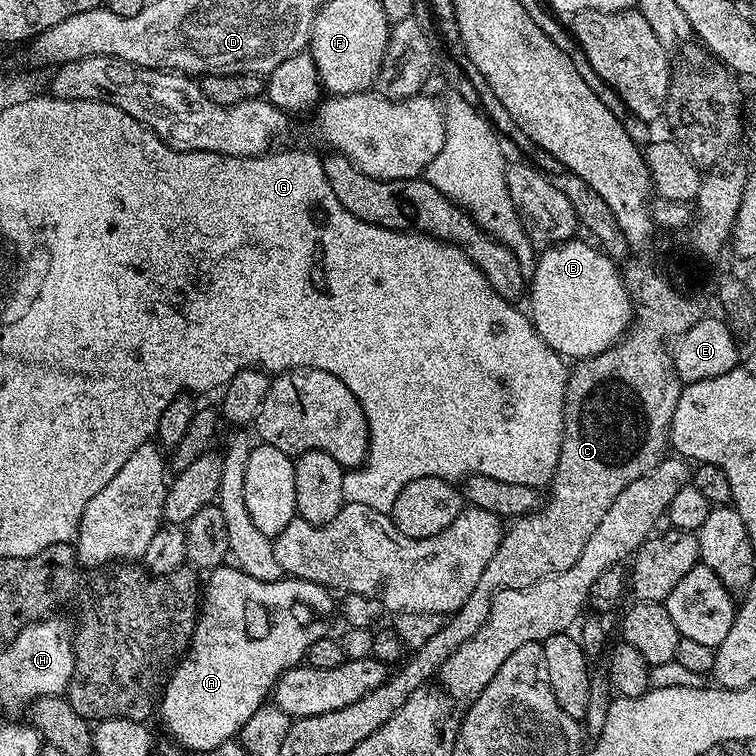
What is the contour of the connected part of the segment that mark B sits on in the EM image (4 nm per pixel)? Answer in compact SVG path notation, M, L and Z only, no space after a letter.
M573 238L543 249L535 261L530 277L530 319L536 332L559 356L573 356L573 361L576 362L602 354L606 349L619 344L634 320L634 301L628 294L628 286L617 261L612 260L595 243L589 243L583 244L580 238Z

